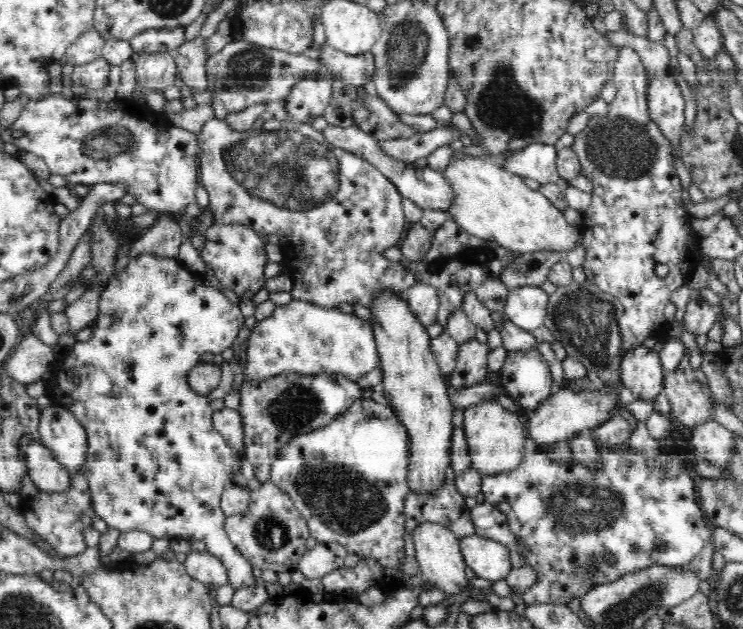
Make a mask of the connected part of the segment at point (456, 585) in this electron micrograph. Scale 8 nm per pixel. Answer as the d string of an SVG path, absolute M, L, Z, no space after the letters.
M424 522L419 524L413 533L415 557L423 578L432 583L436 588L449 595L460 594L469 584L466 578L466 566L461 553L461 540L442 524Z

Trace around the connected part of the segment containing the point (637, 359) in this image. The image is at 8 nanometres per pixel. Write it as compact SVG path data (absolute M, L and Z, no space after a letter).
M642 344L629 351L620 364L619 375L622 377L622 386L629 388L637 400L654 401L663 393L665 372L658 352L652 350L651 344Z

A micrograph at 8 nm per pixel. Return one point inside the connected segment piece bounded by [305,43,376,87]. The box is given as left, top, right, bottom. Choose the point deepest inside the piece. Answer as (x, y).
(356, 71)

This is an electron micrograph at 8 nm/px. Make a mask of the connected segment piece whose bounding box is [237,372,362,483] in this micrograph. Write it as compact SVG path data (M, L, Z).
M294 372L279 373L274 377L267 377L263 381L239 380L237 391L240 394L238 412L242 418L244 432L244 460L254 467L254 476L262 483L270 479L271 465L279 455L279 450L296 436L314 432L323 428L342 415L350 406L362 399L362 387L358 382L348 380L344 375L319 374L302 375Z

